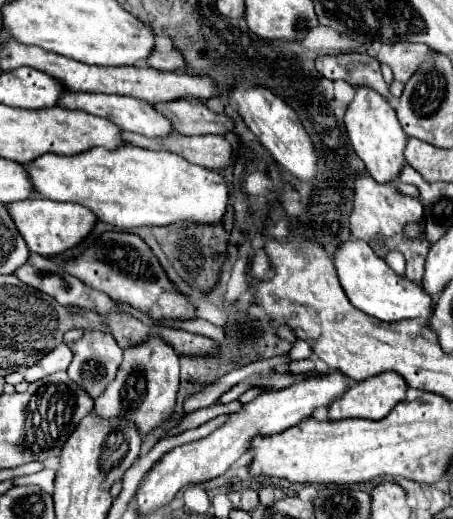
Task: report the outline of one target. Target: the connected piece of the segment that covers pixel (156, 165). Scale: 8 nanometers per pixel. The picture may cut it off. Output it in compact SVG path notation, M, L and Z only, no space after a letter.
M120 145L116 149L96 147L72 157L64 155L40 155L26 165L34 191L52 201L72 201L88 207L100 221L110 223L118 229L132 229L144 225L170 225L176 221L198 221L198 223L218 223L226 211L228 185L218 171L210 171L188 163L186 159L168 151L148 151L142 147Z

